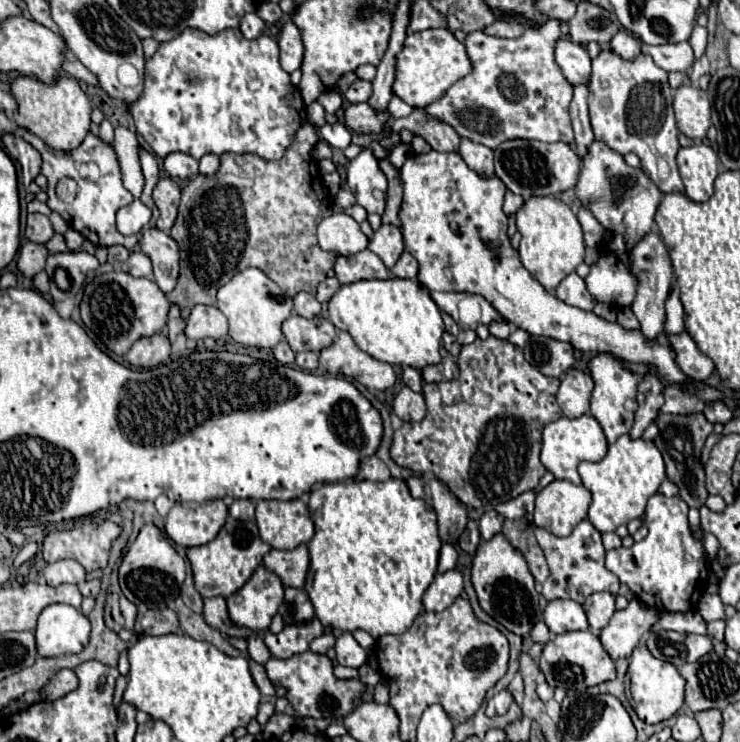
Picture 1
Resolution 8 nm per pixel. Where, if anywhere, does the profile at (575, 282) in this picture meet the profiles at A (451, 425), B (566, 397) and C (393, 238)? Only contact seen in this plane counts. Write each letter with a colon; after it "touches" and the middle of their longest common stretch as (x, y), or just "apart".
A: apart
B: apart
C: apart

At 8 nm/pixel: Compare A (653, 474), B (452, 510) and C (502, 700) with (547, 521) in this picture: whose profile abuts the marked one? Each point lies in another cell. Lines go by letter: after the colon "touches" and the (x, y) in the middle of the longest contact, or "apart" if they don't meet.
A: touches (590, 500)
B: apart
C: apart

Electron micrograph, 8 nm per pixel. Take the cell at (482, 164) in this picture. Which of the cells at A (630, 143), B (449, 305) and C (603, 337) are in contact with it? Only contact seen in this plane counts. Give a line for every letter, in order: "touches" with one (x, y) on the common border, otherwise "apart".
A: apart
B: apart
C: touches (473, 169)

